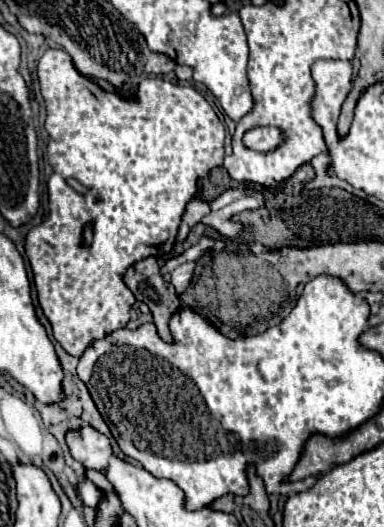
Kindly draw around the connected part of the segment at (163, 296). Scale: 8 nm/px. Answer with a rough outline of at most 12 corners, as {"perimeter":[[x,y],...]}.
{"perimeter":[[157,259],[131,265],[123,281],[151,309],[157,333],[173,343],[169,319],[179,305]]}

